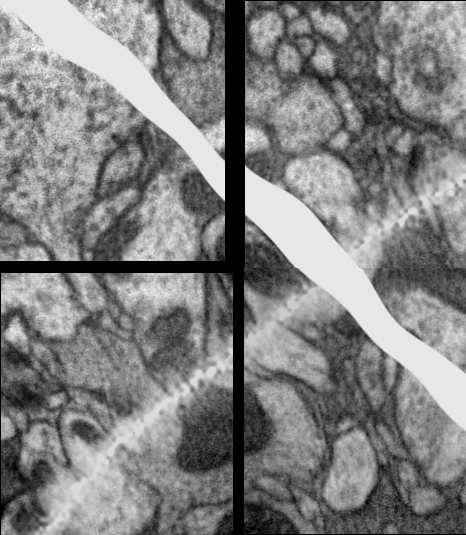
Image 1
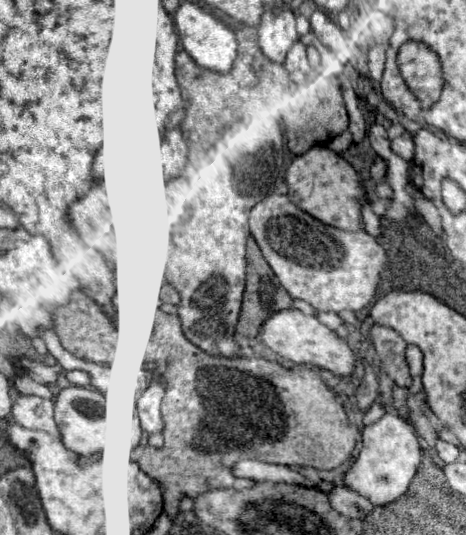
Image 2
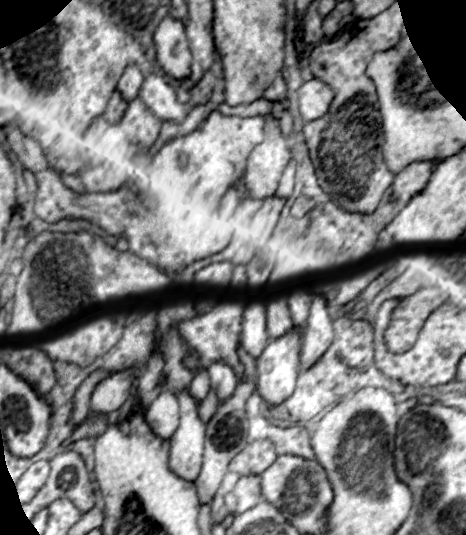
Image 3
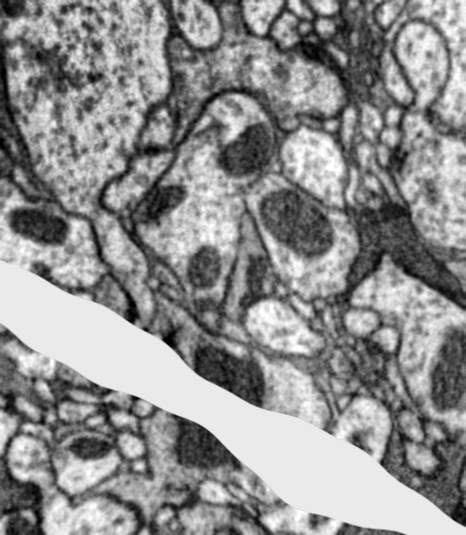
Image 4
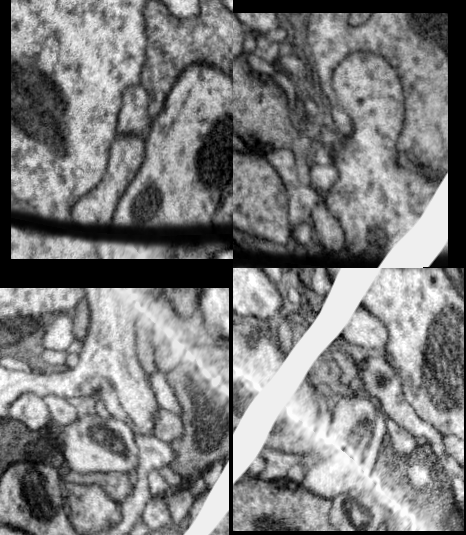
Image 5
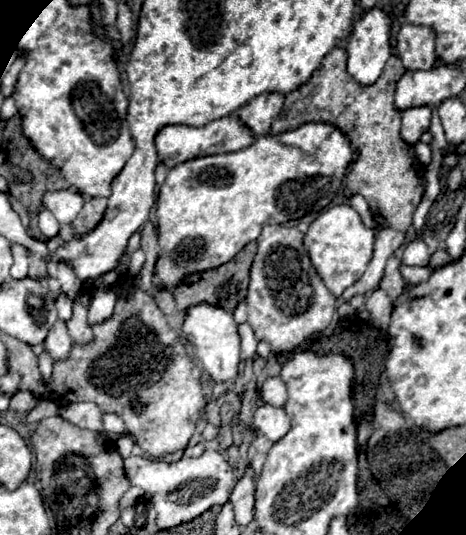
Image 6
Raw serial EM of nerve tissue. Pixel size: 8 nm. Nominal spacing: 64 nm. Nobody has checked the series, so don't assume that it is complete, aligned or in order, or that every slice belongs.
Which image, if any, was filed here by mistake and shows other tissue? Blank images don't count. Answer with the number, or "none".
3

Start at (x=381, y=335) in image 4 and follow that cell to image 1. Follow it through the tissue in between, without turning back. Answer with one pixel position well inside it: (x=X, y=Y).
(x=392, y=373)

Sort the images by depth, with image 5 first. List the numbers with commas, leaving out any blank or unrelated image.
5, 6, 4, 2, 1

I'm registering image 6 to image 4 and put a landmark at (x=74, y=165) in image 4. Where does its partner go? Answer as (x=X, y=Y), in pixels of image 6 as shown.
(x=164, y=91)

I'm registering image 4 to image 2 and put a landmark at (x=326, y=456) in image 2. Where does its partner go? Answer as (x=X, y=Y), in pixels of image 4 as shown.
(x=267, y=495)

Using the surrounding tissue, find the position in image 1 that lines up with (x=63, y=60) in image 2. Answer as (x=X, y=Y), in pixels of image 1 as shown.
(x=75, y=71)

